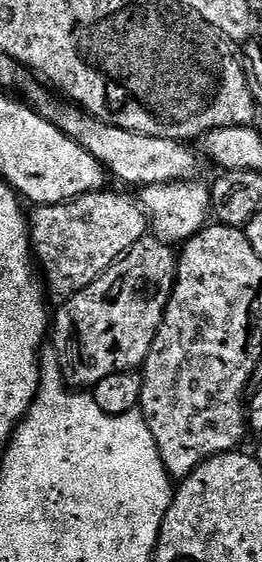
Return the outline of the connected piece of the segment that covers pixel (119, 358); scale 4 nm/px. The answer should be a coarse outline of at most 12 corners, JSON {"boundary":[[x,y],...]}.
{"boundary":[[156,236],[56,307],[70,388],[137,370],[177,278]]}

